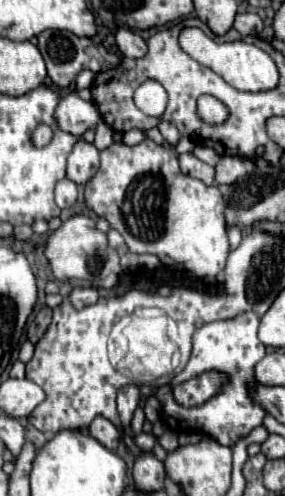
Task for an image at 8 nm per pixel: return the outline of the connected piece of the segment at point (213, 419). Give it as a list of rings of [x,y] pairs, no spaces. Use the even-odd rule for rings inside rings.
[[[243,312],[233,320],[227,322],[213,322],[203,328],[199,328],[193,336],[193,352],[187,362],[187,366],[167,384],[157,390],[157,398],[163,406],[163,422],[167,424],[169,430],[177,432],[177,428],[183,430],[199,430],[203,434],[209,434],[213,440],[217,440],[223,446],[233,448],[233,444],[241,438],[245,438],[253,428],[263,424],[265,410],[253,402],[249,390],[253,386],[253,368],[255,364],[265,356],[265,346],[257,338],[257,326],[259,326],[259,316],[255,312]],[[203,372],[223,372],[229,376],[227,384],[221,388],[219,394],[209,398],[201,406],[185,408],[175,402],[173,398],[173,388],[175,382],[185,382],[191,380]]]

